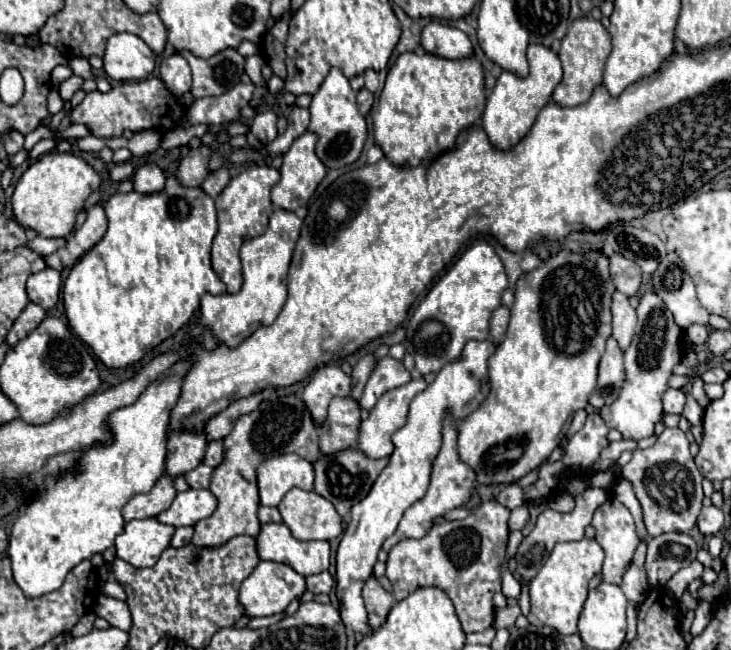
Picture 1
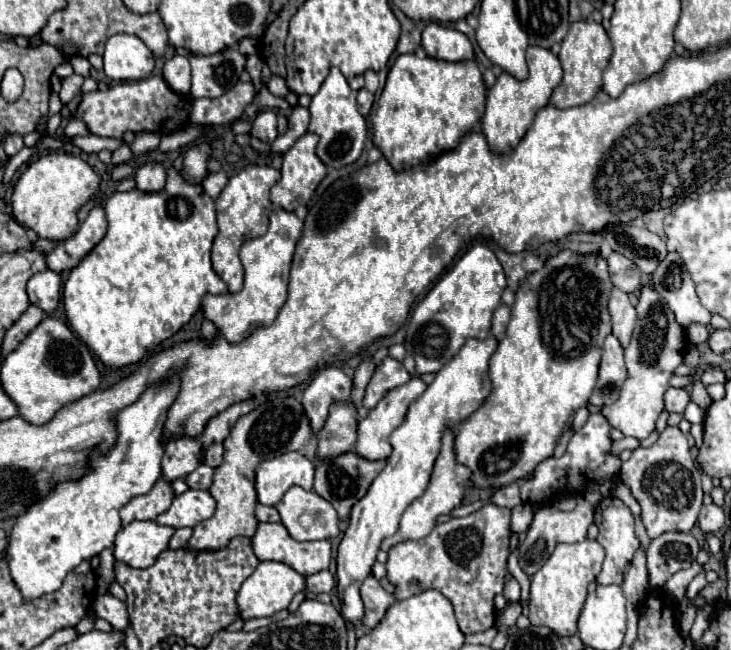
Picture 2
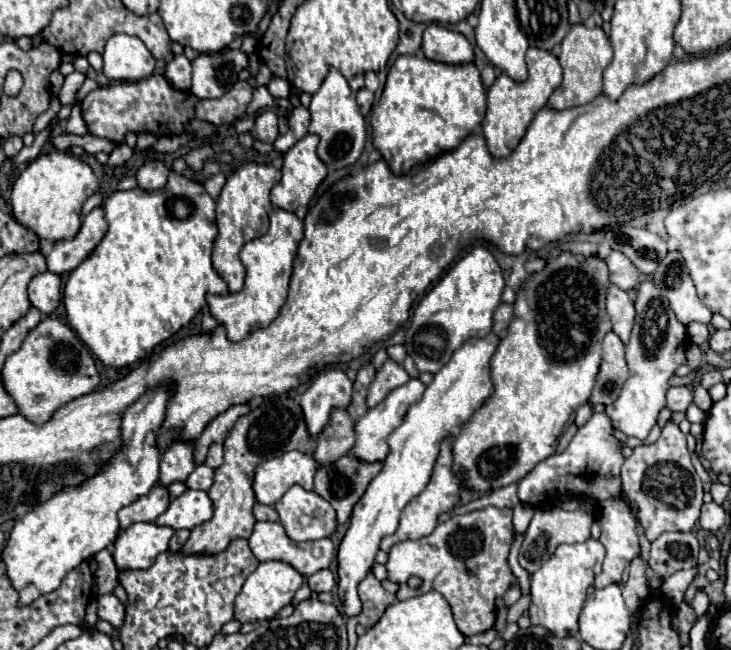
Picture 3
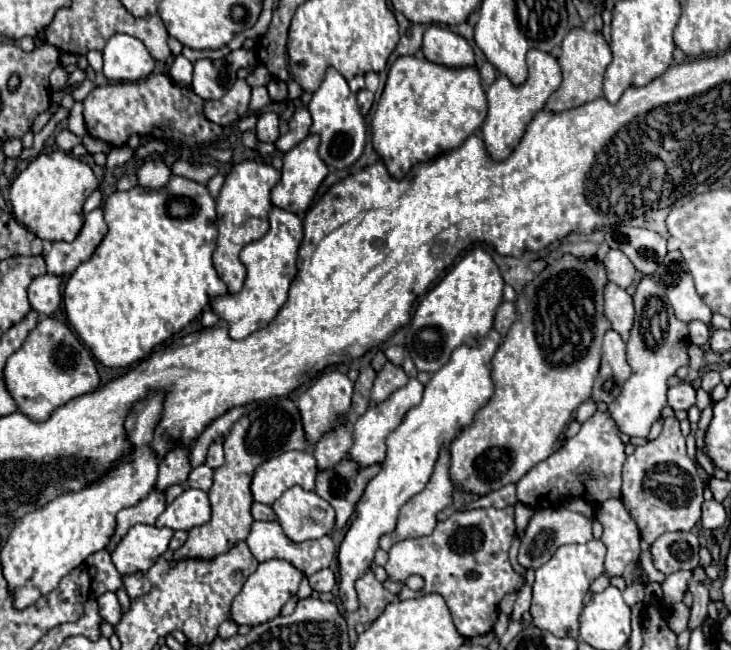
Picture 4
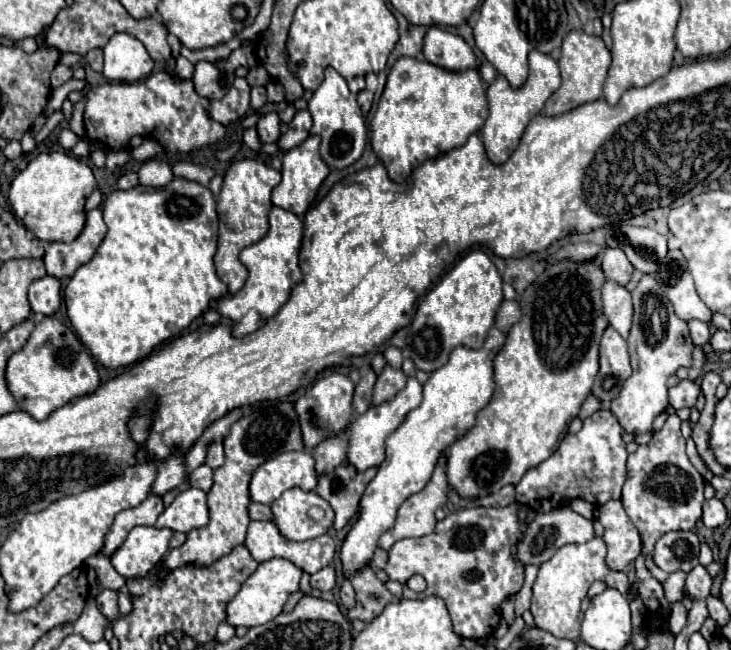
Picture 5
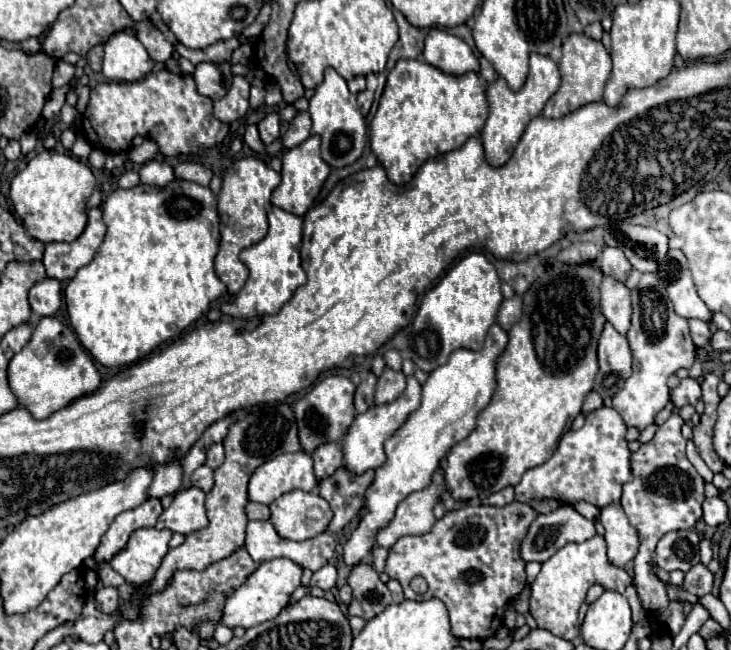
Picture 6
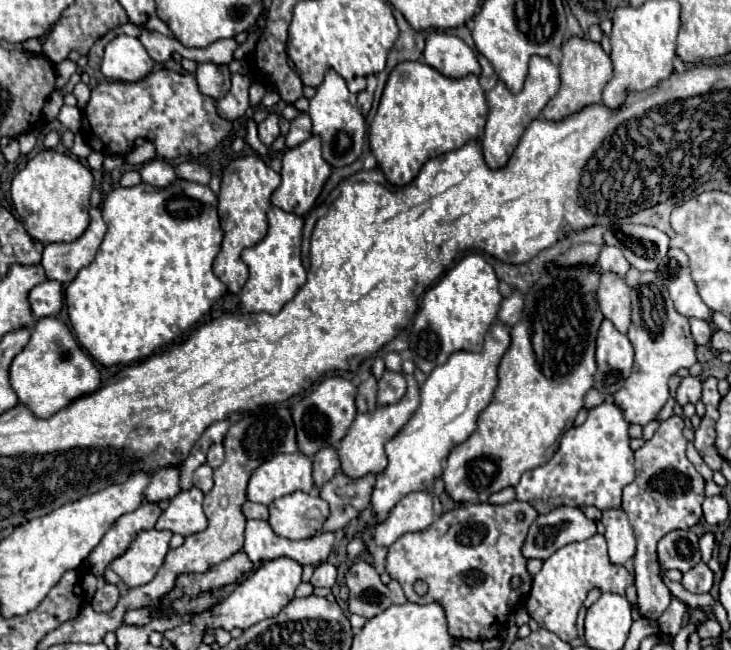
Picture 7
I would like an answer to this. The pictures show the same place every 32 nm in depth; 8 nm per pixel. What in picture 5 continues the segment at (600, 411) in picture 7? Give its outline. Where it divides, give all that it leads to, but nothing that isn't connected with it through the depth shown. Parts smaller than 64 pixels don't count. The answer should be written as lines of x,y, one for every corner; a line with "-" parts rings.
598,410
584,420
582,430
574,436
566,436
560,448
538,466
530,468
516,484
516,502
526,504
536,512
548,512
568,504
574,498
582,498
594,506
608,500
618,500
626,472
626,444
622,440
622,428
610,410

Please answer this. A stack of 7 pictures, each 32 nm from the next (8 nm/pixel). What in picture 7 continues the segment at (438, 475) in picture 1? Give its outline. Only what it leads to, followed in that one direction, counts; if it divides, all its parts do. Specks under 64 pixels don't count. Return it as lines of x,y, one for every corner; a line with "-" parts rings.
428,490
412,492
396,504
396,508
392,510
392,516
384,524
378,524
374,528
372,536
374,536
374,542
378,546
388,548
402,534
428,530
432,522
434,522
432,494

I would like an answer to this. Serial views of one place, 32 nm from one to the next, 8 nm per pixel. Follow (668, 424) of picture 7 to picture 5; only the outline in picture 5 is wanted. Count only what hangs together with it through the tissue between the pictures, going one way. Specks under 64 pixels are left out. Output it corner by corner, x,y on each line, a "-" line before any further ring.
670,414
664,428
644,446
638,446
626,462
626,482
622,486
622,504
642,538
642,556
636,558
636,584
644,606
660,612
668,606
662,584
650,576
644,558
652,554
656,540
672,530
692,530
702,516
704,478
686,456
686,440
680,434
680,418

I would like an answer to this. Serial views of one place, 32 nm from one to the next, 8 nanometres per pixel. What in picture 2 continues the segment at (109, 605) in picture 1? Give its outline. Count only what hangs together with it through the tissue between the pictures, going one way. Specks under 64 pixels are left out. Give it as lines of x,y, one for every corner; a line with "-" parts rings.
102,594
94,602
94,614
98,618
104,618
106,622
112,624
116,630
126,630
128,628
128,610
126,604
110,594

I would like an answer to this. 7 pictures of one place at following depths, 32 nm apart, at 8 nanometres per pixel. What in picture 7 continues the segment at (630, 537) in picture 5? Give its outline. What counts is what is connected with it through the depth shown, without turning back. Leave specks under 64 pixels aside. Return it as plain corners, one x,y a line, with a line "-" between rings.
622,508
604,510
600,522
606,526
604,538
608,542
610,560
618,566
626,564
636,554
636,536
626,512

